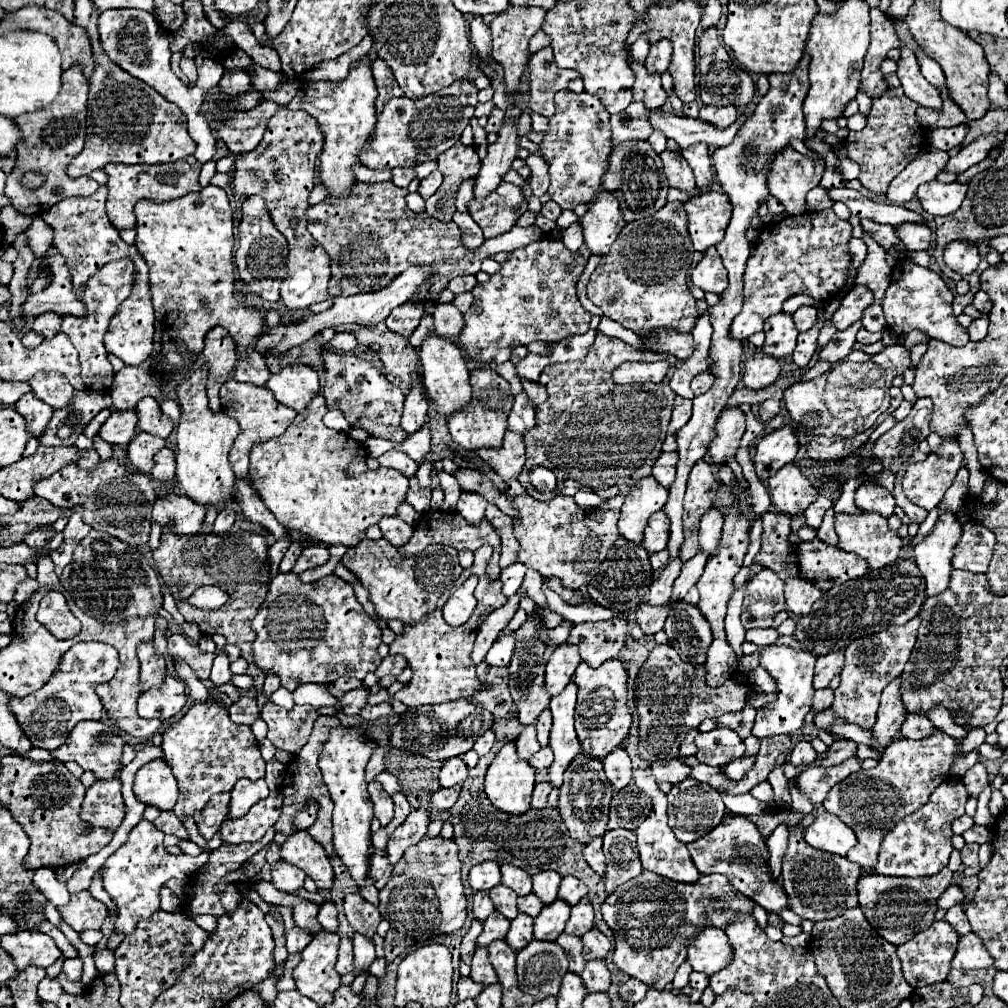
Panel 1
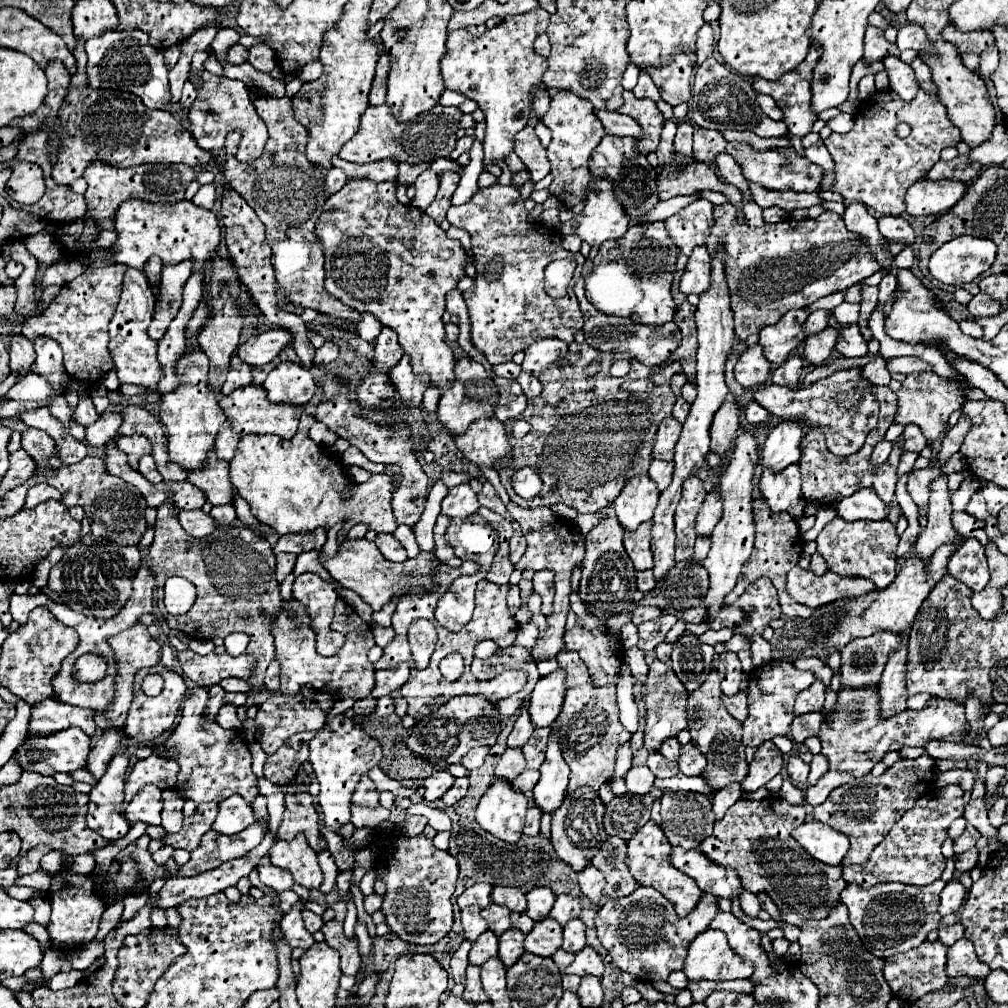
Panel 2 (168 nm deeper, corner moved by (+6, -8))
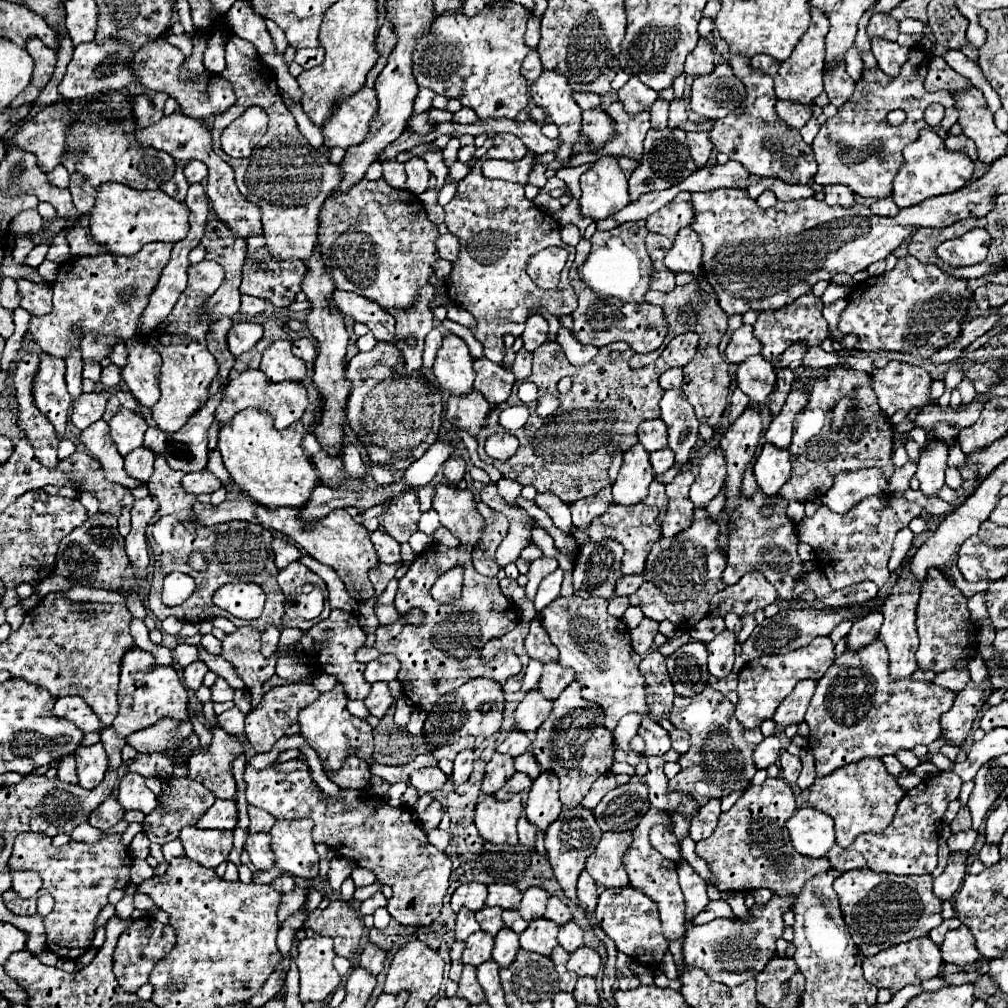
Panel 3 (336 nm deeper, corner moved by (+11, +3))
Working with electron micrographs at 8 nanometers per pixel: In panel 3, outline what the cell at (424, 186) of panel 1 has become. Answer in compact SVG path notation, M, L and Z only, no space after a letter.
M411 157L405 163L405 173L407 173L407 185L405 185L407 191L419 195L429 189L429 171L421 157Z

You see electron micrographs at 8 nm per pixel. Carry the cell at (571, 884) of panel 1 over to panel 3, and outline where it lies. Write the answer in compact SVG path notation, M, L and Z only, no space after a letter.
M549 897L547 911L545 911L543 917L555 921L557 925L565 925L565 923L571 921L571 911L569 911L569 907L567 907L561 899L557 899L557 897Z

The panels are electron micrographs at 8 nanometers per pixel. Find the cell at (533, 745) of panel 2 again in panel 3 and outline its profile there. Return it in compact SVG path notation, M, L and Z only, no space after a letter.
M525 753L525 757L517 757L515 769L517 769L519 773L525 773L525 775L529 773L529 779L531 779L531 781L535 781L537 775L541 773L541 767L537 765L537 761L533 761L533 755L531 755L531 753Z

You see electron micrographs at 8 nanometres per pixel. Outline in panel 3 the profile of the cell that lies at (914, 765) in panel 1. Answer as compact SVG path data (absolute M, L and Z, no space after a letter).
M869 757L835 769L829 777L815 779L815 783L809 787L809 803L833 817L835 841L839 847L851 845L853 839L861 833L879 833L889 827L903 795L905 793L899 789L895 777L887 773L883 761Z

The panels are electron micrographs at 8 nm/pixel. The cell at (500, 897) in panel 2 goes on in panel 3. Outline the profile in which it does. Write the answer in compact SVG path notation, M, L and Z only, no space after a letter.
M491 883L485 905L487 907L501 907L501 909L515 909L517 911L519 901L521 901L521 891L517 891L513 885Z

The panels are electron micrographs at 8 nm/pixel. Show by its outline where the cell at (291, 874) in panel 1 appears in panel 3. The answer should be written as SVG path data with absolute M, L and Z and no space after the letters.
M255 833L247 837L245 849L251 857L251 863L257 869L271 869L275 865L273 851L271 851L271 835L269 833Z

